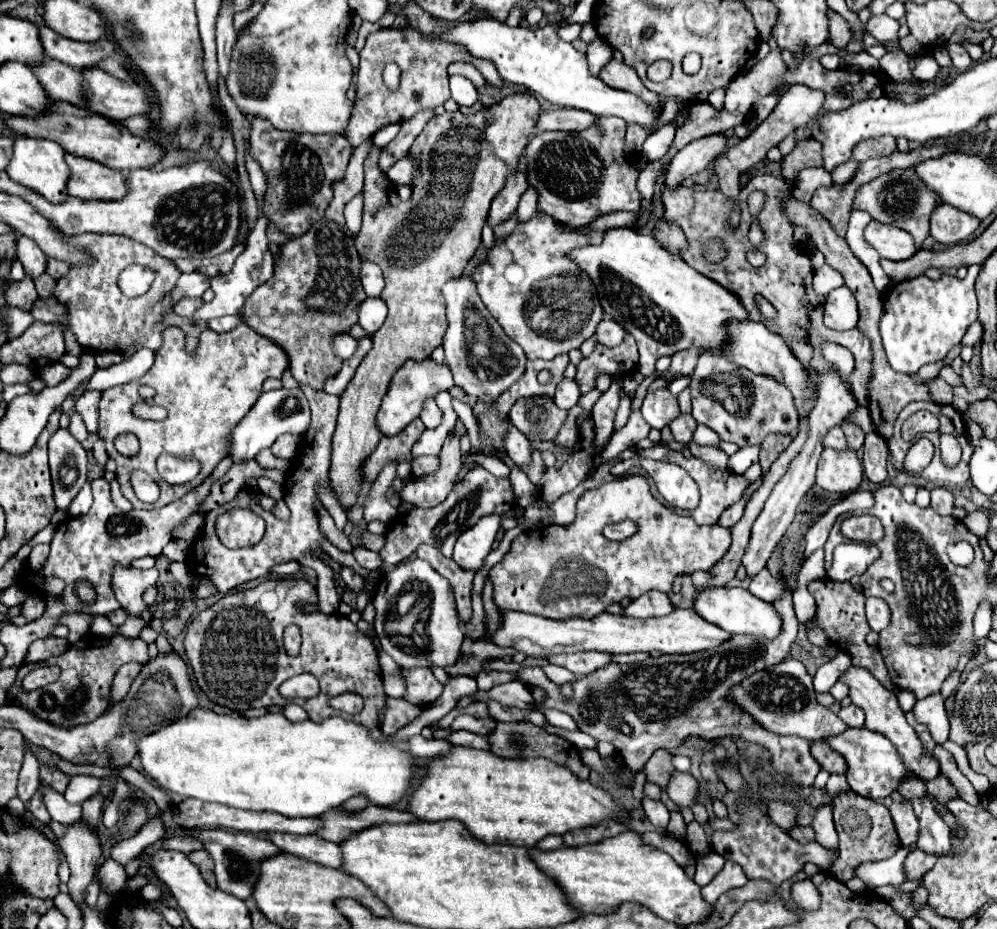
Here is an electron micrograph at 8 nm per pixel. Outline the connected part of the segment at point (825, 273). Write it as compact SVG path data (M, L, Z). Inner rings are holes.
M824 264L820 269L814 271L813 288L818 295L826 295L832 289L844 285L844 279L838 271Z

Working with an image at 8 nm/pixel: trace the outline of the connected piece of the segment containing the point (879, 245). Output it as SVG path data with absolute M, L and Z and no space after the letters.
M870 221L868 227L864 229L864 239L884 259L902 261L902 259L908 259L908 257L912 257L916 253L912 237L904 229L888 225L888 223Z

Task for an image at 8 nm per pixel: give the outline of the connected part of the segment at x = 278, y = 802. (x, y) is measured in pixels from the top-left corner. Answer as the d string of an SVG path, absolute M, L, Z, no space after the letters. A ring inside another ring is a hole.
M194 707L184 719L176 719L172 725L142 737L136 745L146 777L162 791L170 791L172 797L180 795L250 811L274 811L286 817L322 815L332 807L340 807L346 799L358 793L368 795L370 803L390 807L406 793L412 767L412 755L406 745L376 743L364 727L344 721L342 717L330 717L324 723L292 723L282 713L246 719Z

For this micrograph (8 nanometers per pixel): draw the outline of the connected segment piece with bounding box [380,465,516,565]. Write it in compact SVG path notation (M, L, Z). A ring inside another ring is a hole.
M476 465L470 469L470 473L460 483L456 483L452 487L450 495L440 505L424 509L424 511L414 509L406 515L400 515L394 521L392 529L386 531L386 545L380 549L380 557L388 565L398 565L404 559L408 559L416 551L416 547L422 543L436 547L446 557L452 557L452 547L454 547L456 539L462 535L462 531L476 525L476 521L484 515L504 513L504 511L512 509L514 503L516 503L516 497L514 497L510 479L508 477L498 479L492 473L488 473L482 465Z

